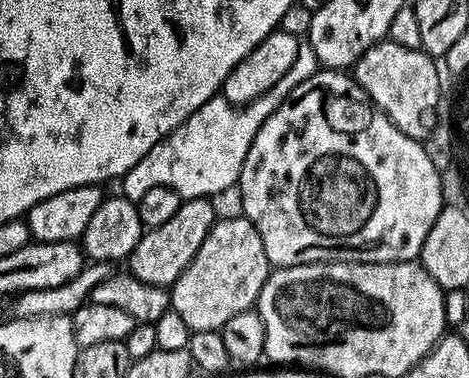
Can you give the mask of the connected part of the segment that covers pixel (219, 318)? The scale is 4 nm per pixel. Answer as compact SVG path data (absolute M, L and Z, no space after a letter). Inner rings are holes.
M244 217L237 218L215 222L188 269L169 288L172 310L184 317L191 331L217 331L236 313L251 310L271 273L260 233Z

